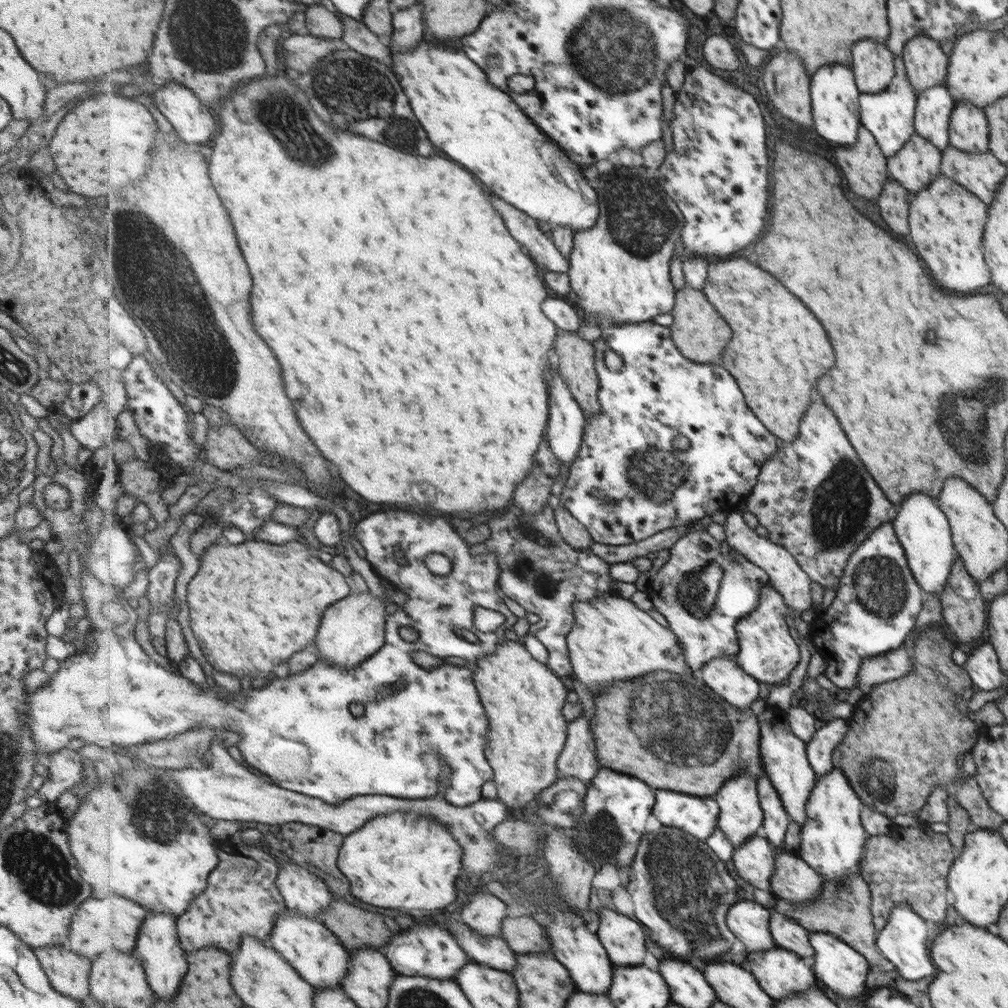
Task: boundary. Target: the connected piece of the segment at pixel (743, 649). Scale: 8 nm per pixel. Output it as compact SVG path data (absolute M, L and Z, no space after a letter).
M765 585L759 609L740 621L736 627L740 643L740 652L737 656L741 668L761 683L775 686L777 686L777 682L783 682L789 676L789 672L793 670L793 666L799 660L799 650L787 632L787 624L785 624L787 608L785 605L784 598L780 593L773 587Z

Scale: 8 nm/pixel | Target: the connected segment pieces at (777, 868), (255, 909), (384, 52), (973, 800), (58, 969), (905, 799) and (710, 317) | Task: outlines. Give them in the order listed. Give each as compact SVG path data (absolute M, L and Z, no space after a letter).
M779 853L774 856L770 892L790 903L804 903L816 899L823 880L797 853Z
M220 848L218 852L221 864L210 875L204 895L193 900L189 910L178 917L178 936L187 953L217 946L233 954L245 935L269 943L276 918L287 907L276 881L280 874L279 862L241 856L233 848Z
M337 10L341 17L344 33L342 40L353 50L380 60L394 70L393 54L387 42L381 40L362 20L357 20Z
M974 777L963 778L958 787L957 802L968 812L971 822L981 829L997 830L1004 822L1003 817L997 814L987 803Z
M49 945L31 949L55 992L77 1000L90 994L88 958L71 952L66 945Z
M937 625L920 629L914 642L913 656L910 657L913 670L903 678L873 686L871 692L857 702L855 710L847 718L847 733L833 748L830 756L832 765L842 770L862 804L874 808L887 818L892 819L896 814L907 812L916 814L926 803L927 794L935 785L941 785L945 789L947 782L951 782L955 776L955 756L967 752L975 742L975 724L965 716L961 724L961 714L953 708L955 694L961 692L961 684L963 688L969 686L969 678L963 672L963 667L953 666L951 650L953 650L951 642L943 636L941 630L937 630Z
M691 286L676 291L676 307L672 310L675 322L670 326L672 337L680 351L689 360L699 364L717 364L723 362L723 348L729 344L733 330L729 328L727 320L719 314L714 304L702 291Z

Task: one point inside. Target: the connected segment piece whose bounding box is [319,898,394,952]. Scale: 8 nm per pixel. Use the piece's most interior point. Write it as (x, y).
(356, 929)

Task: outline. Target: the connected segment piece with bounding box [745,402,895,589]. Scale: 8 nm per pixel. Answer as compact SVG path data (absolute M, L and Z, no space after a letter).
M813 402L809 404L809 412L805 412L805 420L801 421L801 436L793 439L791 442L784 443L782 448L777 452L774 452L769 460L764 464L761 474L758 478L758 483L755 485L755 488L751 491L751 494L747 496L745 500L747 511L751 512L759 523L767 528L769 533L770 540L781 545L783 548L788 550L794 556L794 559L797 560L798 564L808 576L813 579L813 582L817 582L823 589L829 588L834 584L838 584L840 576L843 574L845 563L847 563L848 556L860 546L861 542L868 538L869 532L871 532L875 527L879 527L879 524L883 522L889 522L893 520L895 516L895 508L891 506L891 502L885 500L885 496L881 494L881 490L875 486L875 482L871 480L871 476L865 472L863 464L859 462L857 454L853 452L853 448L849 446L843 430L839 428L833 412L823 406L821 402Z

